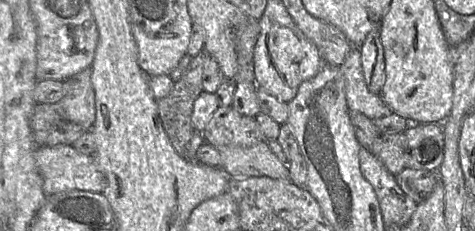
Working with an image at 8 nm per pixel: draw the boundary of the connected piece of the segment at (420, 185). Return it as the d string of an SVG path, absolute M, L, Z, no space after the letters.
M405 168L395 176L401 189L418 205L424 202L441 180L439 170Z

